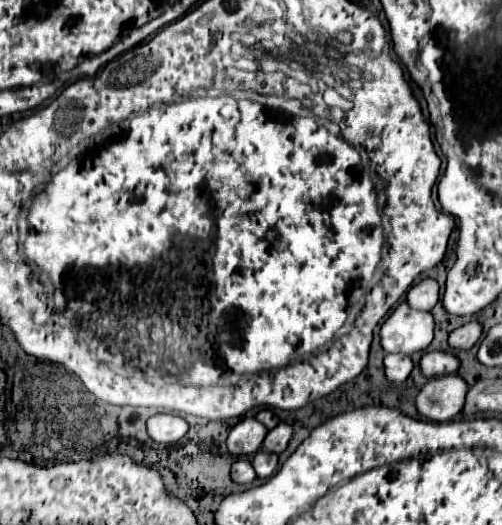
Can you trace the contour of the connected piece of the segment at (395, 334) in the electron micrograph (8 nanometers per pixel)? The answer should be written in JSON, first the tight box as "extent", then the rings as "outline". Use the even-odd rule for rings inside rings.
{"extent":[380,302,434,356],"outline":[[[402,302],[390,318],[380,328],[380,344],[386,354],[404,354],[412,356],[414,352],[426,350],[432,342],[434,320],[430,312],[410,310],[406,302]]]}

